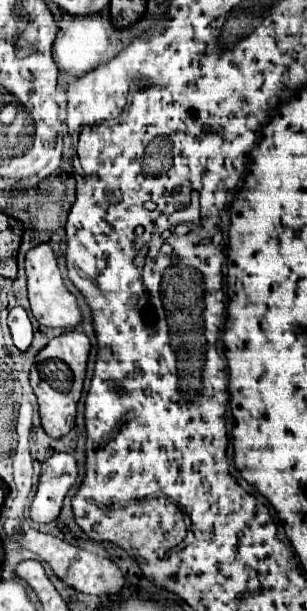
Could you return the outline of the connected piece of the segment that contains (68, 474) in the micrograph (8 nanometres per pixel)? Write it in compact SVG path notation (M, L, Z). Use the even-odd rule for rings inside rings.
M54 453L42 463L38 493L30 505L30 517L36 523L52 523L60 511L66 493L78 477L76 459L70 453Z

